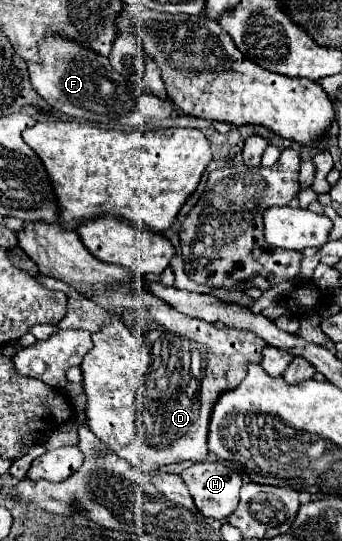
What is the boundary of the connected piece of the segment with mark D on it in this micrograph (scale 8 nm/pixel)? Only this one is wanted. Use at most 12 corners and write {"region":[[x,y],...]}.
{"region":[[61,223],[19,247],[111,323],[81,363],[97,439],[143,473],[209,453],[267,343],[105,265]]}

